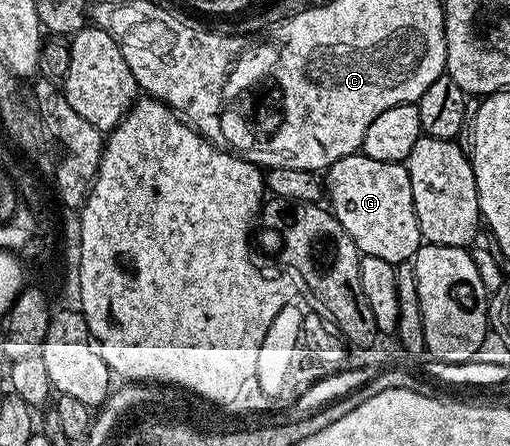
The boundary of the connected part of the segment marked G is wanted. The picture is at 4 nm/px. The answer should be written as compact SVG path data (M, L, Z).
M363 153L347 155L342 157L342 161L334 161L334 165L328 168L326 172L326 199L330 204L330 210L335 215L336 220L342 225L342 229L346 229L346 233L354 241L354 245L360 250L361 255L369 255L370 257L382 257L382 261L390 261L393 265L398 263L407 263L415 256L416 251L422 245L420 237L420 226L418 225L418 217L414 213L414 189L410 189L410 173L404 163L391 163L390 161L374 161L374 157L366 157Z

